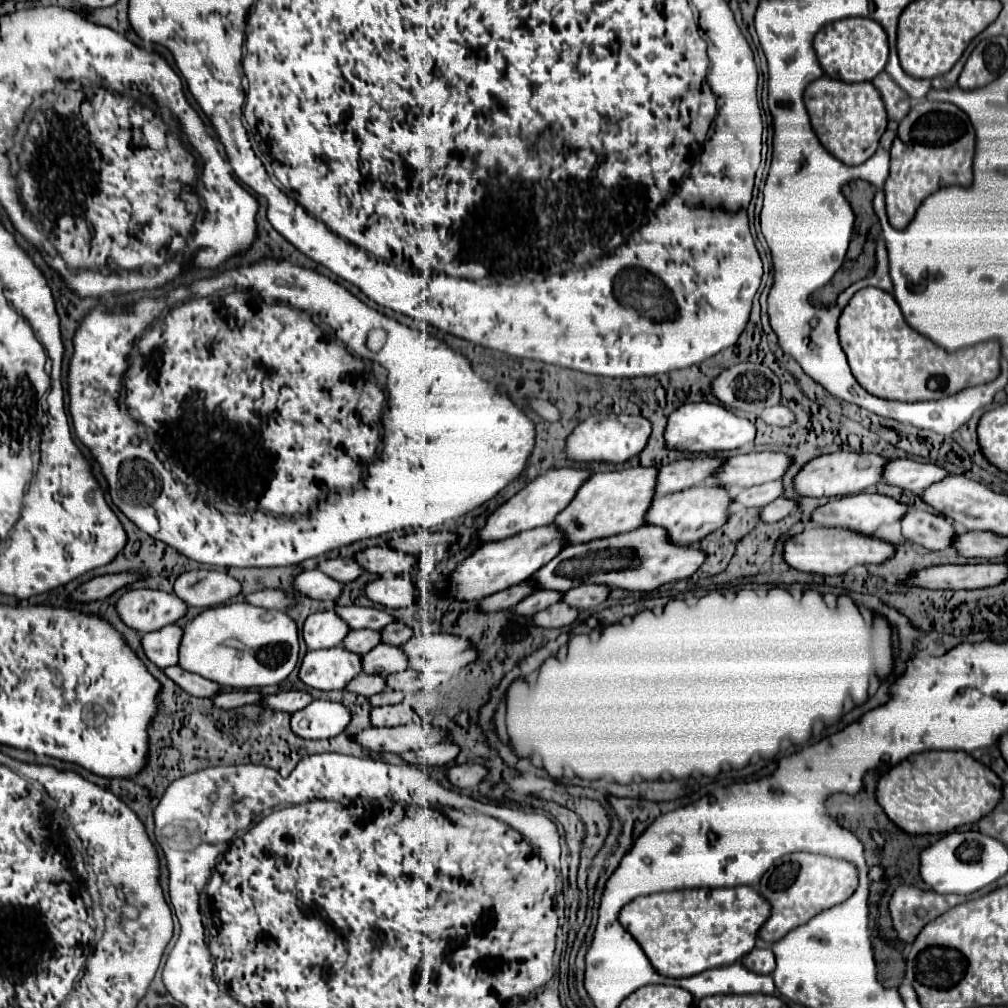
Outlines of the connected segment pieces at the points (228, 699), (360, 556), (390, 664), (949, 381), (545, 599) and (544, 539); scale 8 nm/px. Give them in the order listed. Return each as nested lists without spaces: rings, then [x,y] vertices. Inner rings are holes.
[[[221,691],[215,697],[211,697],[213,705],[217,705],[221,709],[235,709],[241,705],[257,703],[259,699],[261,699],[261,695],[255,691]]]
[[[367,547],[355,553],[355,561],[369,573],[377,575],[401,575],[415,565],[411,555],[399,553],[391,547]]]
[[[381,643],[381,645],[373,647],[373,651],[365,653],[361,657],[361,663],[363,663],[363,667],[361,667],[363,673],[381,675],[381,677],[387,677],[391,673],[407,669],[405,653],[399,651],[399,647],[385,645],[385,643]]]
[[[865,287],[853,295],[849,305],[843,309],[839,317],[839,343],[847,355],[849,367],[859,381],[859,385],[869,391],[875,397],[881,399],[891,399],[891,401],[927,401],[927,399],[943,399],[949,397],[967,385],[977,385],[977,383],[965,383],[965,381],[993,381],[999,375],[999,357],[1001,349],[997,341],[989,343],[979,343],[973,347],[965,347],[953,353],[947,353],[927,337],[919,335],[915,329],[907,325],[903,319],[903,313],[895,301],[895,297],[883,289],[877,287]]]
[[[533,591],[531,595],[527,595],[525,599],[521,599],[515,607],[513,613],[515,615],[525,615],[531,617],[543,609],[547,609],[553,603],[561,601],[561,593],[559,591]]]
[[[553,525],[537,527],[537,529],[523,531],[519,535],[501,539],[501,541],[491,541],[491,543],[479,545],[449,575],[449,587],[445,589],[445,593],[453,599],[479,601],[487,595],[493,595],[511,585],[519,585],[519,583],[527,581],[539,567],[543,567],[547,561],[551,561],[553,555],[557,555],[561,549],[563,549],[563,535]]]

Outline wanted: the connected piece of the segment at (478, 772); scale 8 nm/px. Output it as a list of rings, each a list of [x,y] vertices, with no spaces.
[[[465,763],[465,765],[453,765],[445,771],[449,783],[457,789],[475,789],[481,779],[487,775],[485,773],[487,769],[481,767],[481,765],[471,765],[471,763]]]

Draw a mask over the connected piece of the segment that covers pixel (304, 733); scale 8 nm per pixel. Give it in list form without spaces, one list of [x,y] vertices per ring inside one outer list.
[[[313,701],[291,715],[291,731],[301,739],[329,739],[349,723],[349,711],[341,703]]]

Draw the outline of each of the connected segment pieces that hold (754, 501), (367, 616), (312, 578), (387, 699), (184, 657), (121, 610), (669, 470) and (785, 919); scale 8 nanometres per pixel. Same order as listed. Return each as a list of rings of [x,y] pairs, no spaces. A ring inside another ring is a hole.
[[[771,481],[771,483],[763,483],[763,485],[757,485],[757,487],[749,487],[749,489],[743,489],[739,491],[735,497],[733,497],[733,503],[741,503],[743,507],[763,507],[771,501],[775,501],[777,497],[781,497],[783,493],[783,487],[781,487],[781,481]]]
[[[353,605],[353,607],[335,607],[333,611],[351,629],[373,629],[373,631],[381,631],[385,625],[389,625],[393,621],[391,615],[387,615],[385,611],[373,609],[373,607],[357,607],[357,605]]]
[[[311,569],[311,571],[301,571],[293,579],[293,591],[309,599],[333,601],[341,595],[341,583],[333,581],[319,569]]]
[[[381,691],[377,695],[369,697],[371,707],[379,707],[379,705],[391,705],[391,703],[401,703],[403,695],[399,691]]]
[[[227,603],[219,607],[209,607],[201,611],[197,617],[183,625],[181,651],[179,651],[179,667],[201,675],[209,681],[219,683],[229,689],[253,689],[265,685],[277,685],[295,669],[299,659],[299,635],[295,621],[277,609],[263,609],[249,603]]]
[[[129,589],[117,599],[115,609],[127,627],[149,633],[181,619],[187,605],[177,595],[165,591]]]
[[[697,457],[697,459],[679,459],[661,467],[657,471],[657,497],[707,483],[707,479],[719,465],[721,459],[717,457]]]
[[[811,853],[785,855],[777,863],[773,863],[773,867],[763,875],[759,885],[759,893],[771,905],[771,917],[761,927],[759,937],[767,943],[777,943],[791,929],[807,923],[817,913],[849,899],[855,889],[857,889],[857,869],[849,861]]]

